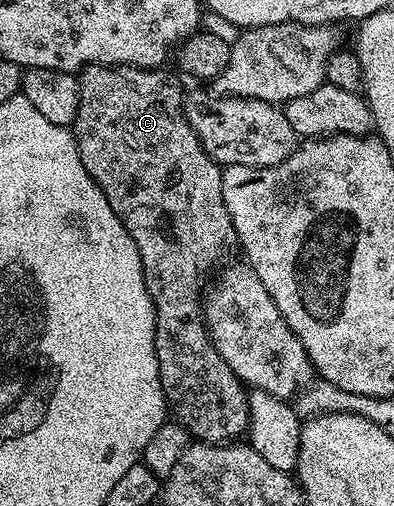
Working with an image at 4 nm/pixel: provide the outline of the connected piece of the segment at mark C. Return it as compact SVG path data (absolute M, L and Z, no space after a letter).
M85 66L78 74L80 103L74 123L74 137L86 172L96 181L98 188L106 196L110 208L116 213L118 220L126 228L126 232L130 232L130 236L138 248L138 256L142 260L142 272L146 280L146 292L154 304L154 312L156 313L154 348L158 356L158 372L162 380L162 392L168 401L171 417L173 419L176 417L196 437L193 439L197 443L232 444L239 439L236 437L240 433L243 435L248 428L249 391L245 384L236 377L236 373L226 364L226 360L222 360L222 356L218 356L218 348L214 348L212 338L208 335L208 329L205 326L202 295L205 293L206 283L209 281L210 275L221 265L220 257L223 256L224 249L236 242L236 233L232 227L230 216L226 212L226 200L222 200L222 167L202 148L194 128L188 123L186 94L180 91L175 76L167 74L166 71L167 69L164 68L141 70L138 66Z

